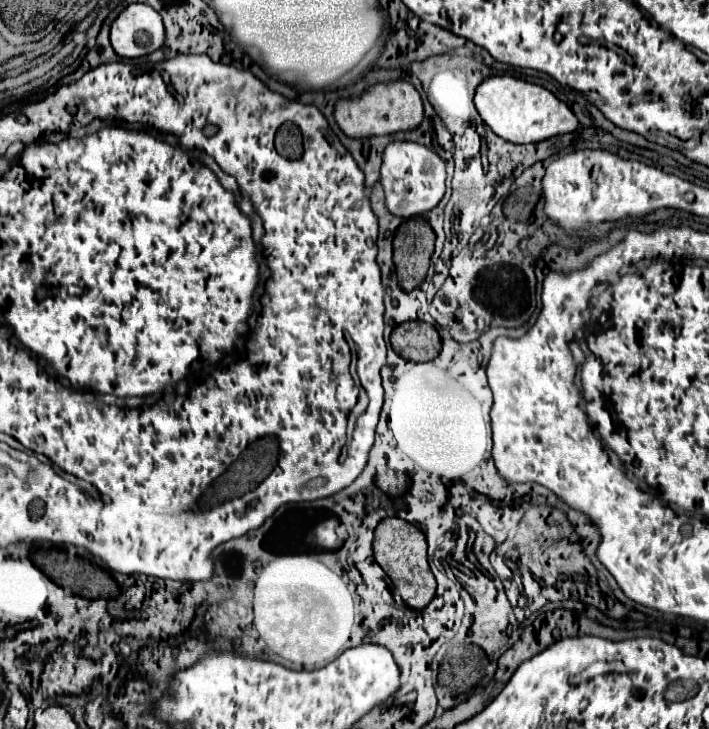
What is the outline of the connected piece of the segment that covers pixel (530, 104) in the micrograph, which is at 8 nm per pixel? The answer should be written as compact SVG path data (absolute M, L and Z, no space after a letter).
M492 76L480 84L476 90L476 110L482 120L504 140L512 144L532 144L542 142L560 134L568 134L580 128L574 112L560 102L550 90L512 78L512 76Z

